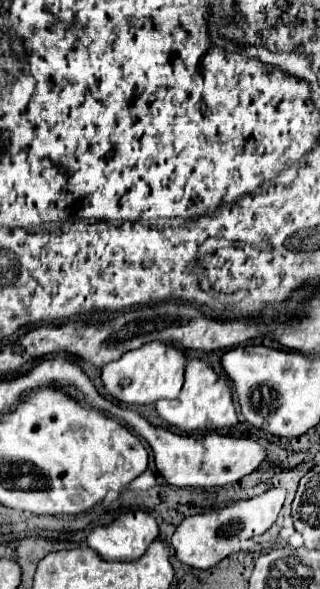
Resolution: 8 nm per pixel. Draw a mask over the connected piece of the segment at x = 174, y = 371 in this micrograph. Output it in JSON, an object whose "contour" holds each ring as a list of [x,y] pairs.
{"contour":[[[145,343],[139,349],[125,353],[117,363],[107,363],[103,367],[101,379],[111,397],[121,403],[149,405],[159,399],[175,399],[183,387],[185,353],[171,343]]]}

